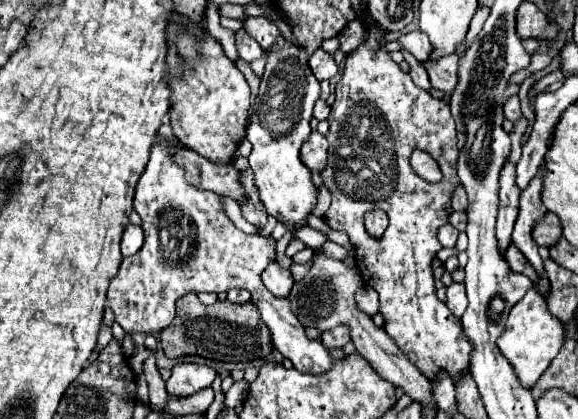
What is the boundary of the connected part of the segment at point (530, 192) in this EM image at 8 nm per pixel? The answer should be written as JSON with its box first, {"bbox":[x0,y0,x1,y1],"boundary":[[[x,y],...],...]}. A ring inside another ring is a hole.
{"bbox":[513,164,549,296],"boundary":[[[545,164],[539,166],[535,178],[529,182],[529,186],[521,192],[521,200],[519,200],[519,216],[515,222],[515,230],[513,230],[513,244],[525,254],[525,258],[531,262],[531,266],[535,268],[535,272],[541,276],[537,288],[543,296],[549,294],[549,280],[547,274],[543,270],[543,260],[537,252],[537,244],[531,238],[531,230],[533,226],[543,220],[543,216],[547,214],[547,208],[543,208],[541,202],[541,192],[543,192],[543,176],[545,176]]]}

